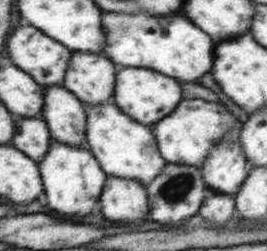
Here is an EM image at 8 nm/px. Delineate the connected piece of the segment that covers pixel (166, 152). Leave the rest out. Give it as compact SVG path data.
M184 99L172 114L154 123L152 128L157 146L167 163L201 168L214 146L225 141L240 142L236 125L240 127L238 119L230 111L226 111L222 105L202 101L202 99Z

